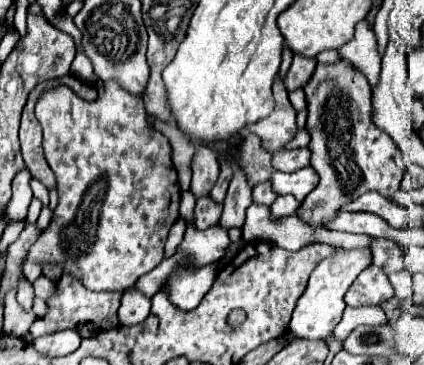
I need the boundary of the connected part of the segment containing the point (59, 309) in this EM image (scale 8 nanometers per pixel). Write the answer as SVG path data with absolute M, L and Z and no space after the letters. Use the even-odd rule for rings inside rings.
M62 274L62 278L58 280L58 292L48 300L48 312L44 318L40 318L38 322L32 324L30 332L32 336L42 336L42 334L50 334L56 330L64 330L64 328L74 328L78 322L92 322L94 326L106 330L112 326L118 326L118 306L120 306L120 298L122 294L100 294L100 292L90 292L88 288L84 288L80 282L74 282L72 276Z

